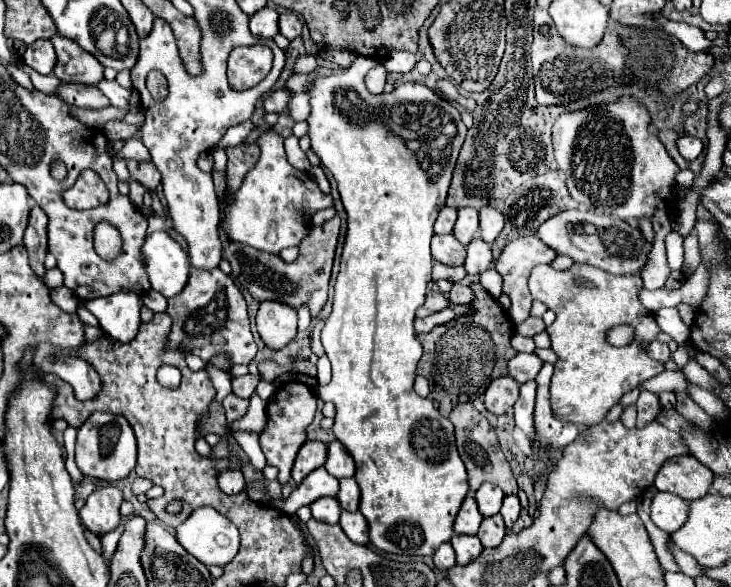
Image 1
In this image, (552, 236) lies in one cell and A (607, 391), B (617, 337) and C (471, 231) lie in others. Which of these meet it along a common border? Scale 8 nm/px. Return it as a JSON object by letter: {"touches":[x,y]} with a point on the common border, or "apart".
{"A":{"touches":[605,270]},"B":"apart","C":"apart"}

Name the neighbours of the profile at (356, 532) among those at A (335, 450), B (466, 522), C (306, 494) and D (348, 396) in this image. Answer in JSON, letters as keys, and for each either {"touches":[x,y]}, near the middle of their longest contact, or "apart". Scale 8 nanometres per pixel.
{"A":"apart","B":"apart","C":"apart","D":{"touches":[367,525]}}

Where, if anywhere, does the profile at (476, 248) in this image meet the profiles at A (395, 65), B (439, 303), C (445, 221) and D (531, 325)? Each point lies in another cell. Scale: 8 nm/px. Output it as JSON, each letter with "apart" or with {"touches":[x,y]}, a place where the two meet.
{"A":"apart","B":"apart","C":"apart","D":"apart"}

